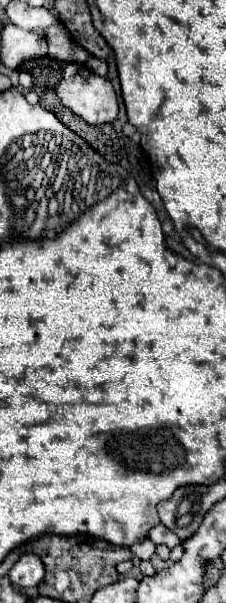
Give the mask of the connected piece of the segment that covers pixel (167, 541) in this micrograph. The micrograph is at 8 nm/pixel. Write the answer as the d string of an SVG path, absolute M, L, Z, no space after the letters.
M158 523L156 527L152 527L148 537L150 537L156 545L164 543L164 545L168 545L170 549L174 549L174 547L180 543L180 537L176 537L176 533L172 533L170 529L166 529L162 523Z

